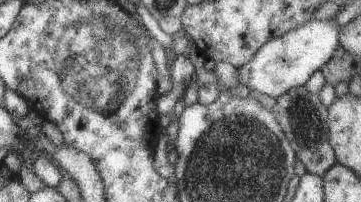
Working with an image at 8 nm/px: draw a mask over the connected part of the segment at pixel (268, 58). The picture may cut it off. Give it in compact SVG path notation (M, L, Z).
M311 19L294 30L267 40L260 46L248 62L236 69L238 82L247 86L249 90L256 90L260 94L277 99L292 87L303 85L315 70L328 62L334 54L334 49L339 45L338 35L339 27L333 20Z

